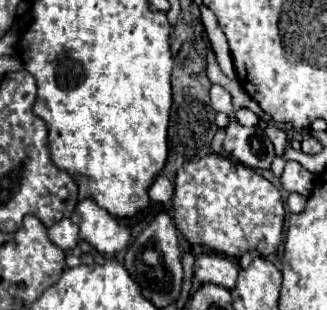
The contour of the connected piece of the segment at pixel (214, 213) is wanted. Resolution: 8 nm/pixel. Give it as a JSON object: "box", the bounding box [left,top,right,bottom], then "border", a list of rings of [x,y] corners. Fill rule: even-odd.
{"box":[174,154,284,258],"border":[[[206,154],[198,162],[186,162],[174,180],[174,224],[188,238],[190,244],[202,244],[218,254],[240,258],[248,250],[258,250],[262,256],[276,252],[282,242],[284,228],[284,204],[278,188],[268,182],[264,176],[254,172],[252,168],[234,162],[224,156]]]}

